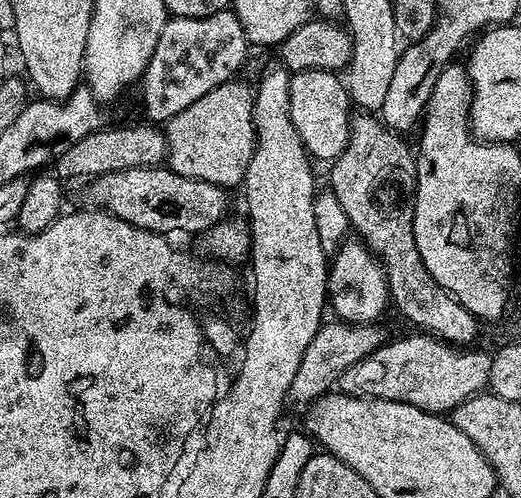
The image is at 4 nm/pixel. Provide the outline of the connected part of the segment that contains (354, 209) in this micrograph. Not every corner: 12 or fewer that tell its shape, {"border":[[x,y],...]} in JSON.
{"border":[[376,115],[349,121],[328,191],[418,329],[469,346],[479,321],[415,246],[417,158]]}

